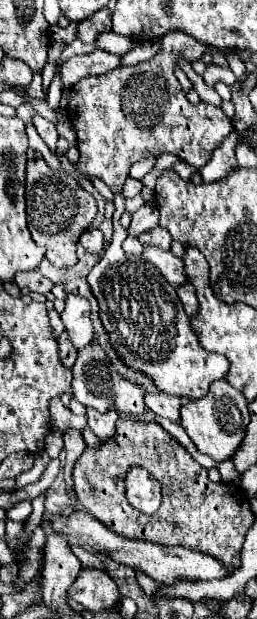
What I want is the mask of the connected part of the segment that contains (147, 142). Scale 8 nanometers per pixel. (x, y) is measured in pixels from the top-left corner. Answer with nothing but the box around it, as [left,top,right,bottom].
[67,31,233,193]

